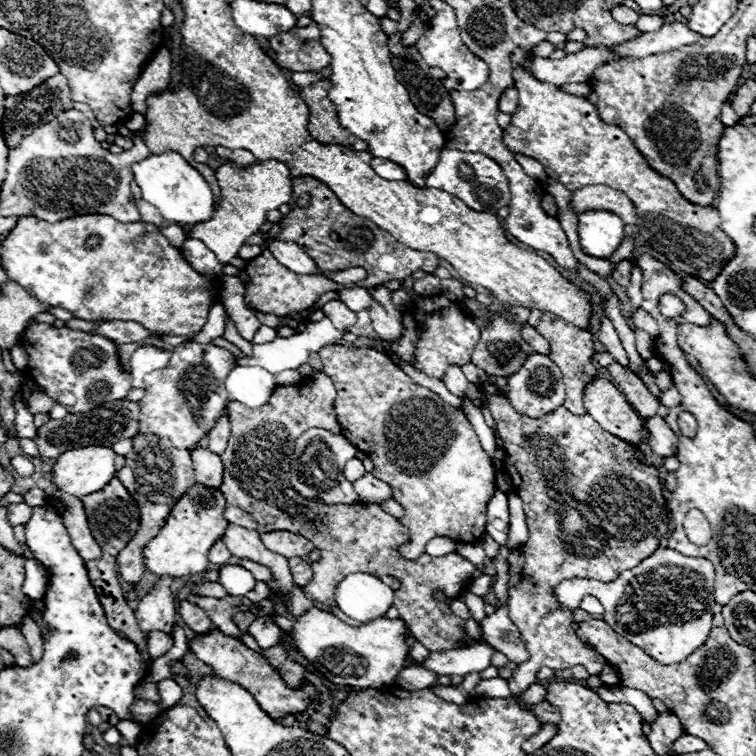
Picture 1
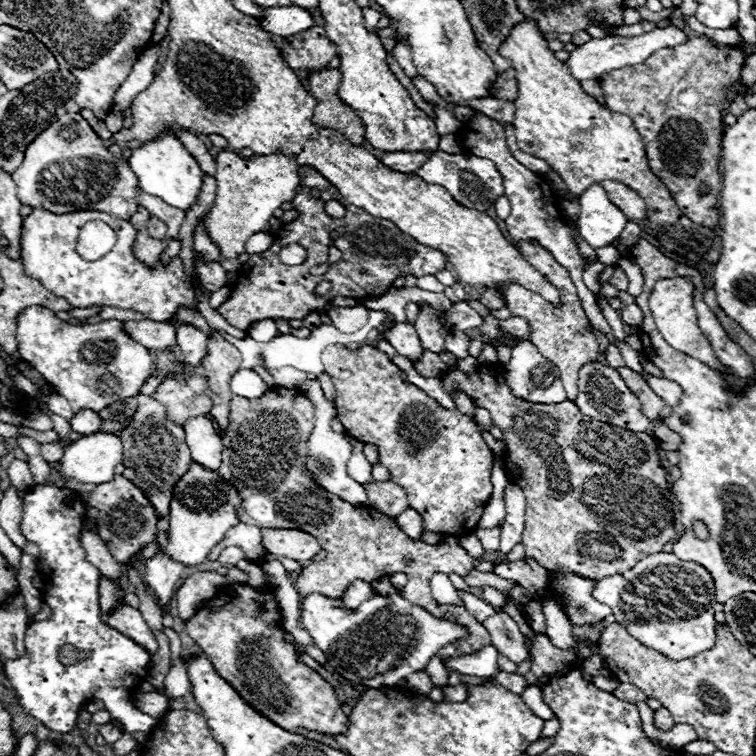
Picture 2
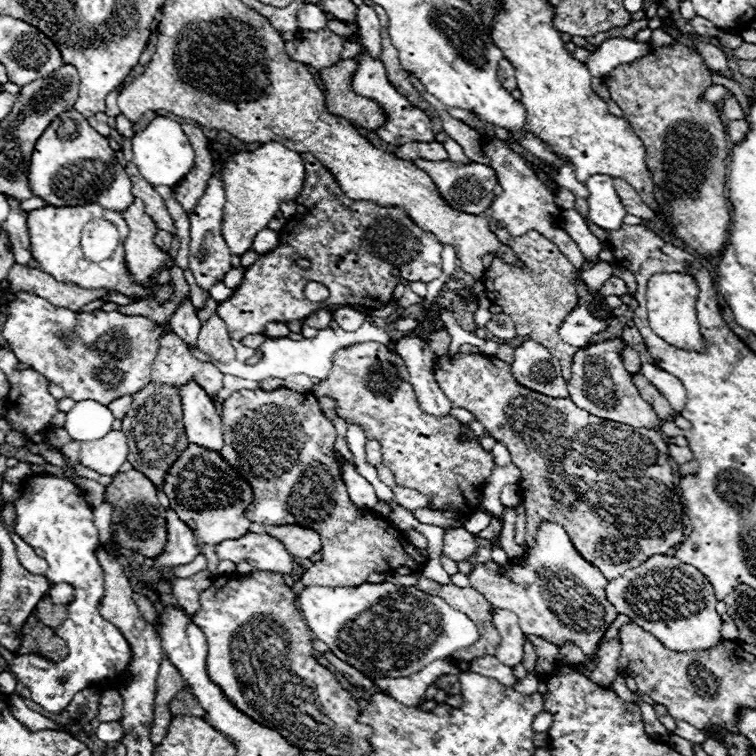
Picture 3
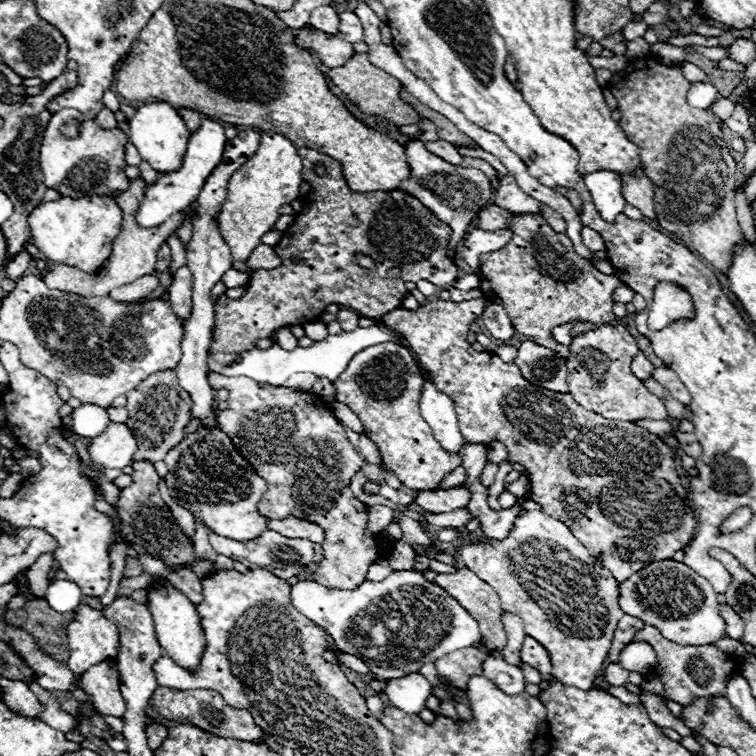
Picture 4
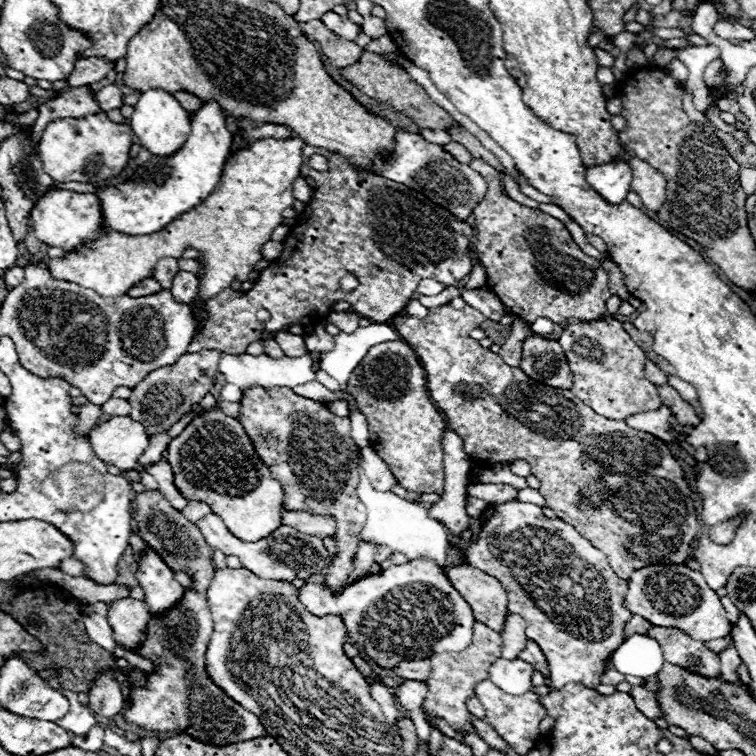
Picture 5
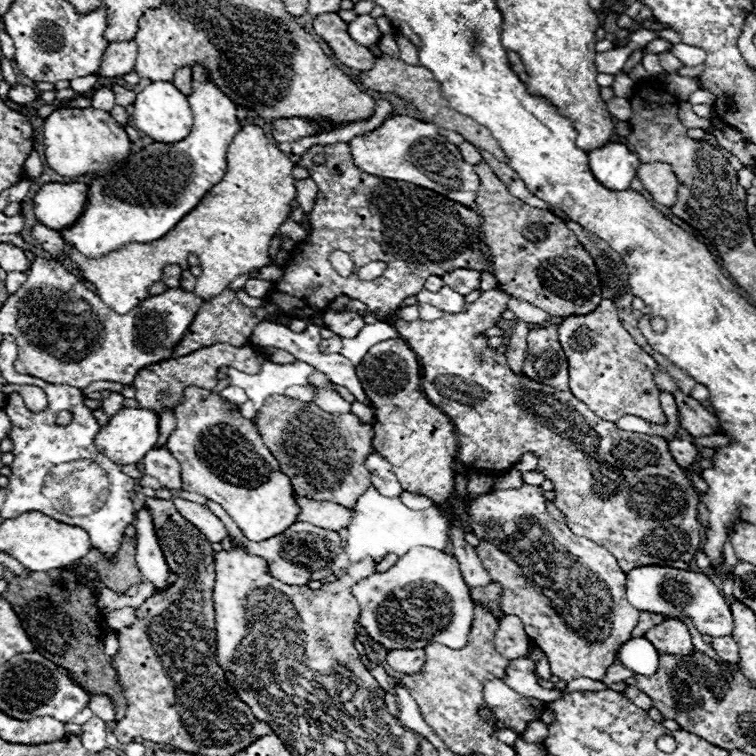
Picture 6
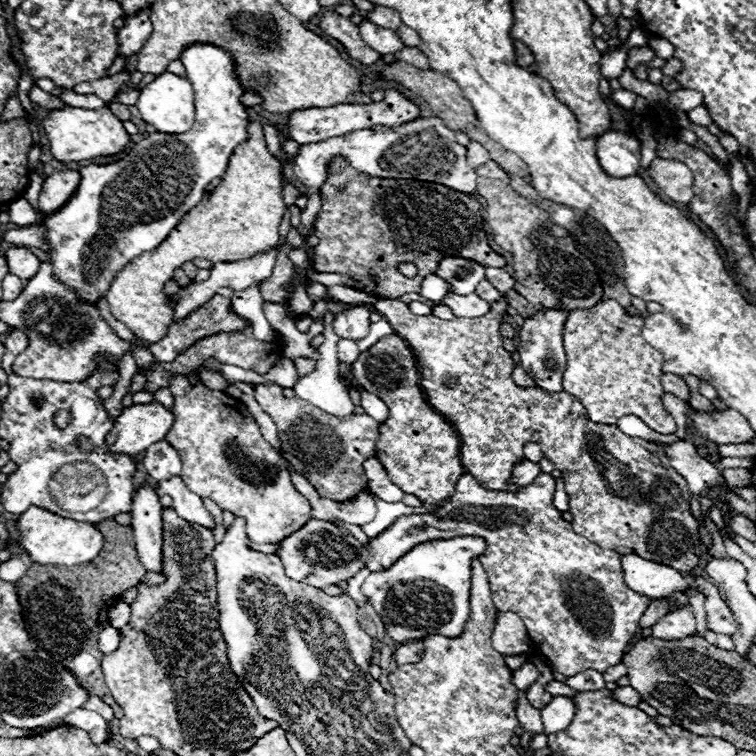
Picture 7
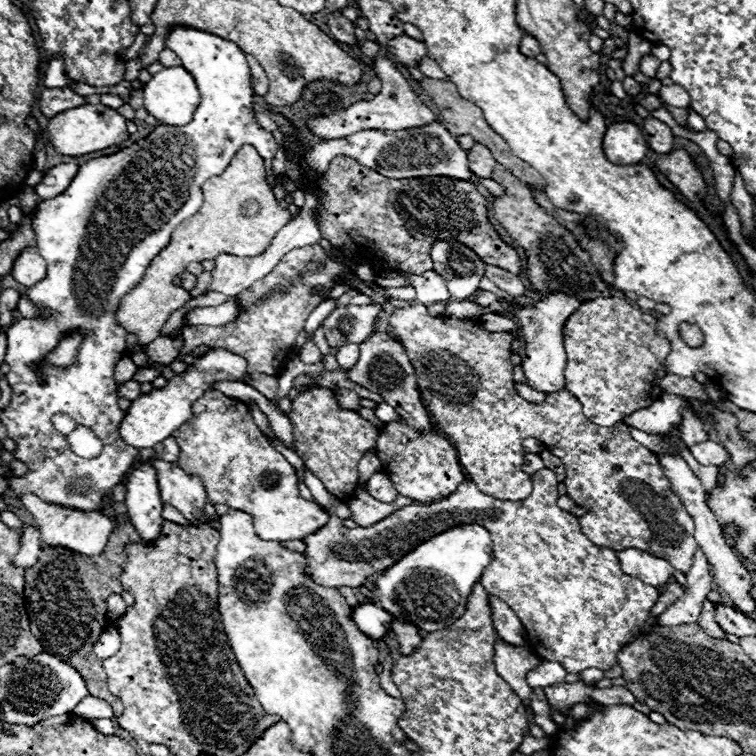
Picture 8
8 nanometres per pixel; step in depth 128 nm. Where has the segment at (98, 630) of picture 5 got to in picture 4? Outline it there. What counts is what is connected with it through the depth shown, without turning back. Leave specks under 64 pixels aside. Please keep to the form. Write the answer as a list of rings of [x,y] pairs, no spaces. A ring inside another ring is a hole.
[[[118,540],[110,546],[110,568],[112,568],[112,582],[108,586],[108,592],[100,596],[102,600],[102,606],[106,608],[114,598],[116,598],[116,592],[118,592],[118,586],[120,586],[120,580],[122,580],[122,568],[124,568],[124,560],[126,560],[126,552],[128,552],[128,544],[124,540]],[[114,662],[96,664],[82,676],[82,690],[86,690],[92,696],[94,708],[106,716],[122,718],[126,702],[118,686],[120,686],[120,676]]]

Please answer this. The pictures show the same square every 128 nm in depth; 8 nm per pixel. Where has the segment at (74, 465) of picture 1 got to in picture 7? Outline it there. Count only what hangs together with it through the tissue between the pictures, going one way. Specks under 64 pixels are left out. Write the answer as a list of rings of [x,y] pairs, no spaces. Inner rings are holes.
[[[134,404],[124,408],[122,414],[114,420],[114,428],[108,432],[106,444],[112,452],[134,458],[148,446],[164,440],[172,424],[174,414],[168,412],[162,404]]]

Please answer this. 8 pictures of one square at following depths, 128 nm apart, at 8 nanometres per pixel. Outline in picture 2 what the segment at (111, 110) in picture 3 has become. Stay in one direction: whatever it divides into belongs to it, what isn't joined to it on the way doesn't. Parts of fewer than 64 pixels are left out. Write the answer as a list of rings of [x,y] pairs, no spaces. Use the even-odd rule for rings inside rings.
[[[160,44],[150,46],[134,64],[134,70],[128,74],[124,84],[118,88],[114,98],[114,110],[126,110],[136,94],[146,90],[154,80],[154,70],[160,58]]]

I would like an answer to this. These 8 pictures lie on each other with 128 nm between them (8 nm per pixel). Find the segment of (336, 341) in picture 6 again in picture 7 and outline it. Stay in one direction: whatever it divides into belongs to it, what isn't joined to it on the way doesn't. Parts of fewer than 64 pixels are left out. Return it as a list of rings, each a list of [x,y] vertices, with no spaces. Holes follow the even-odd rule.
[[[340,338],[338,344],[336,344],[336,350],[338,350],[338,360],[342,362],[348,362],[348,364],[354,364],[358,360],[358,348],[352,340],[346,340],[346,338]]]

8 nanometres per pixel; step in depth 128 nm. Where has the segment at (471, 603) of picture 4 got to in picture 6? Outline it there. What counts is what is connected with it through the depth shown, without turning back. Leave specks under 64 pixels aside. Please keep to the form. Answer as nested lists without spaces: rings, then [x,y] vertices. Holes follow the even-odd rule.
[[[490,582],[484,588],[470,588],[472,592],[472,600],[474,604],[484,606],[488,612],[492,612],[496,618],[502,618],[502,610],[500,610],[500,584]]]

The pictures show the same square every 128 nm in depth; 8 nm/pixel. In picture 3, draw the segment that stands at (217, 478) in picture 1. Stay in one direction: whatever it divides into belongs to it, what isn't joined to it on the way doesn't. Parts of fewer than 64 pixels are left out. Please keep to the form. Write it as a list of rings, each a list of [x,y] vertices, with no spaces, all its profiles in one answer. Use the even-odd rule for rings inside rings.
[[[196,382],[184,384],[180,390],[182,396],[182,422],[190,444],[200,444],[208,450],[220,450],[222,440],[222,422],[216,414],[206,390]]]

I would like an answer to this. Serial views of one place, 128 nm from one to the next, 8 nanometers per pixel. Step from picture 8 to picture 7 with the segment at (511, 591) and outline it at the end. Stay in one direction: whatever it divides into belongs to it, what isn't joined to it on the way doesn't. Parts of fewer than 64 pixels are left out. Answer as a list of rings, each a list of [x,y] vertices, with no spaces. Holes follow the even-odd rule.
[[[464,472],[456,482],[454,496],[448,498],[436,512],[398,518],[384,534],[370,540],[368,548],[360,548],[354,536],[344,536],[340,528],[330,522],[308,520],[308,524],[296,530],[296,534],[278,542],[280,550],[276,556],[282,560],[284,572],[292,580],[322,588],[352,578],[364,566],[368,566],[370,572],[386,570],[416,544],[428,540],[448,540],[450,536],[480,536],[486,540],[486,554],[480,558],[480,562],[486,568],[496,608],[500,612],[516,612],[522,618],[532,644],[550,660],[552,670],[564,676],[576,676],[584,670],[606,672],[610,666],[622,662],[622,656],[630,646],[628,642],[638,632],[638,620],[642,618],[650,600],[634,594],[624,584],[624,570],[616,552],[604,550],[598,544],[572,532],[570,522],[562,520],[560,512],[552,506],[554,490],[556,480],[550,474],[540,474],[532,484],[520,488],[518,492],[496,492],[482,488],[474,476]]]

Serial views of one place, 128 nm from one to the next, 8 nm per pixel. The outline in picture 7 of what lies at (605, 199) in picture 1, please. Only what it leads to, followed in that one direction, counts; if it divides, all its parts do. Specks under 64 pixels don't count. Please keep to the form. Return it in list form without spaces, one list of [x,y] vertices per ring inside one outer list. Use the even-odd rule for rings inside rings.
[[[654,158],[650,168],[648,168],[648,176],[654,180],[658,190],[674,202],[688,204],[694,196],[692,172],[678,160]]]

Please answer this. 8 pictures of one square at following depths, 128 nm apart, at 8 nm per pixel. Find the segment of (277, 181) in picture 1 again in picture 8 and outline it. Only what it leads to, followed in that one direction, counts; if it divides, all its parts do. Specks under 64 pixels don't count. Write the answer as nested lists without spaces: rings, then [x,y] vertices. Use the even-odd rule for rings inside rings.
[[[252,146],[240,148],[228,168],[220,176],[206,180],[202,190],[202,208],[172,232],[170,244],[154,256],[140,284],[120,300],[116,312],[118,324],[136,334],[138,342],[144,346],[156,340],[168,316],[188,302],[188,292],[180,286],[172,286],[172,280],[186,270],[188,262],[212,260],[218,254],[258,256],[270,246],[276,232],[290,222],[290,212],[278,204],[272,186],[266,182],[264,158]]]

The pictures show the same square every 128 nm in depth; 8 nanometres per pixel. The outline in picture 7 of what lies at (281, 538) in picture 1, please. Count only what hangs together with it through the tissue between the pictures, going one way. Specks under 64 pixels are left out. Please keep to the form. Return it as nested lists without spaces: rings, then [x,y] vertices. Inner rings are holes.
[[[288,466],[288,468],[292,472],[292,482],[294,482],[296,490],[312,504],[312,518],[314,520],[344,522],[344,524],[356,524],[356,526],[362,526],[362,524],[373,520],[376,502],[368,487],[348,502],[334,502],[334,500],[322,498],[314,490],[314,486],[308,484],[308,480],[304,476],[300,476],[298,472],[292,470],[292,466]]]

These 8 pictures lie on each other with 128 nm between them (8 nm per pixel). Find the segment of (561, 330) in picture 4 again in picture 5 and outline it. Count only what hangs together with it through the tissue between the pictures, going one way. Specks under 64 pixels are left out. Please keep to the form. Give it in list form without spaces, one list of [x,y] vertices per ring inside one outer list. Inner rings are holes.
[[[546,318],[536,320],[530,328],[532,328],[532,332],[534,332],[534,334],[540,334],[540,336],[550,336],[550,334],[554,332],[554,324],[552,324],[552,322],[548,322]]]

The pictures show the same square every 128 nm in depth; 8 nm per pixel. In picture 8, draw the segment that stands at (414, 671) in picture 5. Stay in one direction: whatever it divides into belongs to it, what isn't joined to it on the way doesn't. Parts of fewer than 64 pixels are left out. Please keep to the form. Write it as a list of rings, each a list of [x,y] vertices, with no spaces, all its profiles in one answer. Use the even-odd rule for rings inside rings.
[[[394,620],[392,622],[392,632],[396,634],[396,640],[400,644],[400,654],[402,656],[410,656],[422,642],[422,634],[416,630],[416,626],[412,624],[406,624],[406,622],[398,622]]]

